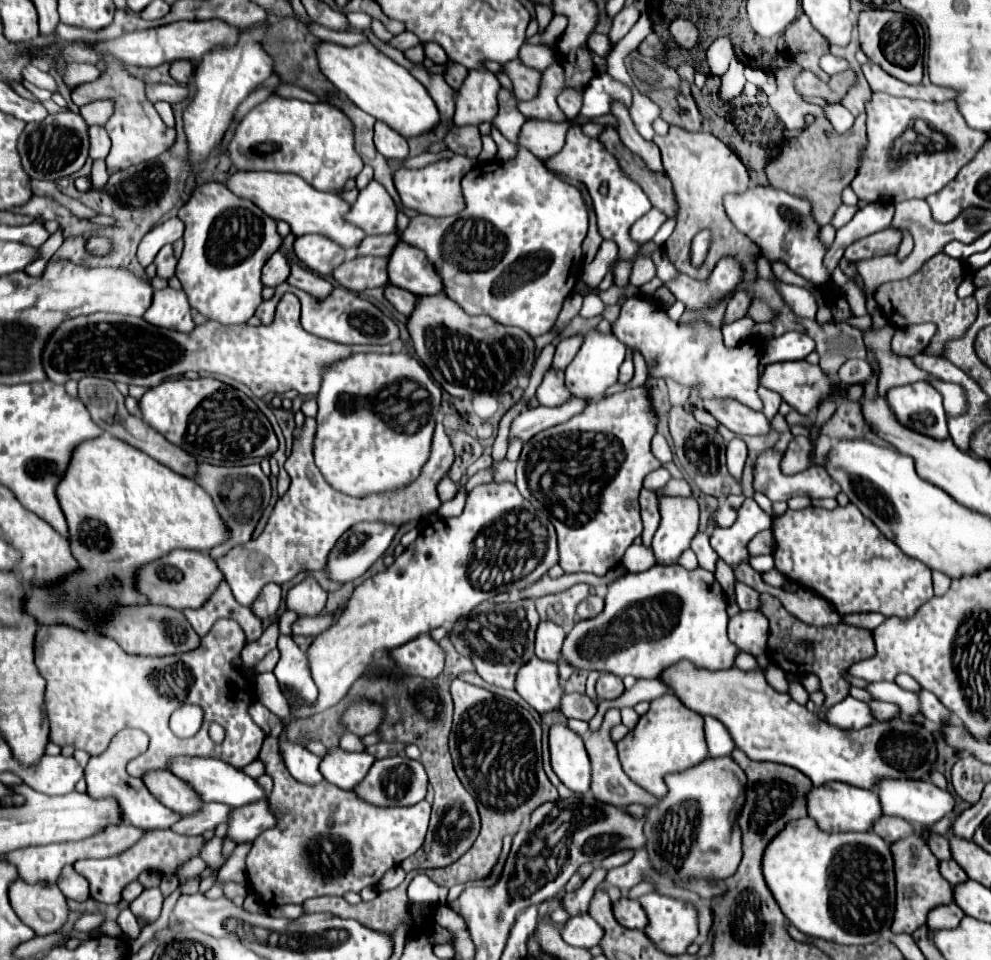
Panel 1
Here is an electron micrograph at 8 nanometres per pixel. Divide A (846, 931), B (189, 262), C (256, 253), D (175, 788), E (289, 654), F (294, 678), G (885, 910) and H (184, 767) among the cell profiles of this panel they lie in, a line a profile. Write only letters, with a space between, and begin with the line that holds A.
A G
B C
D
E F
H

